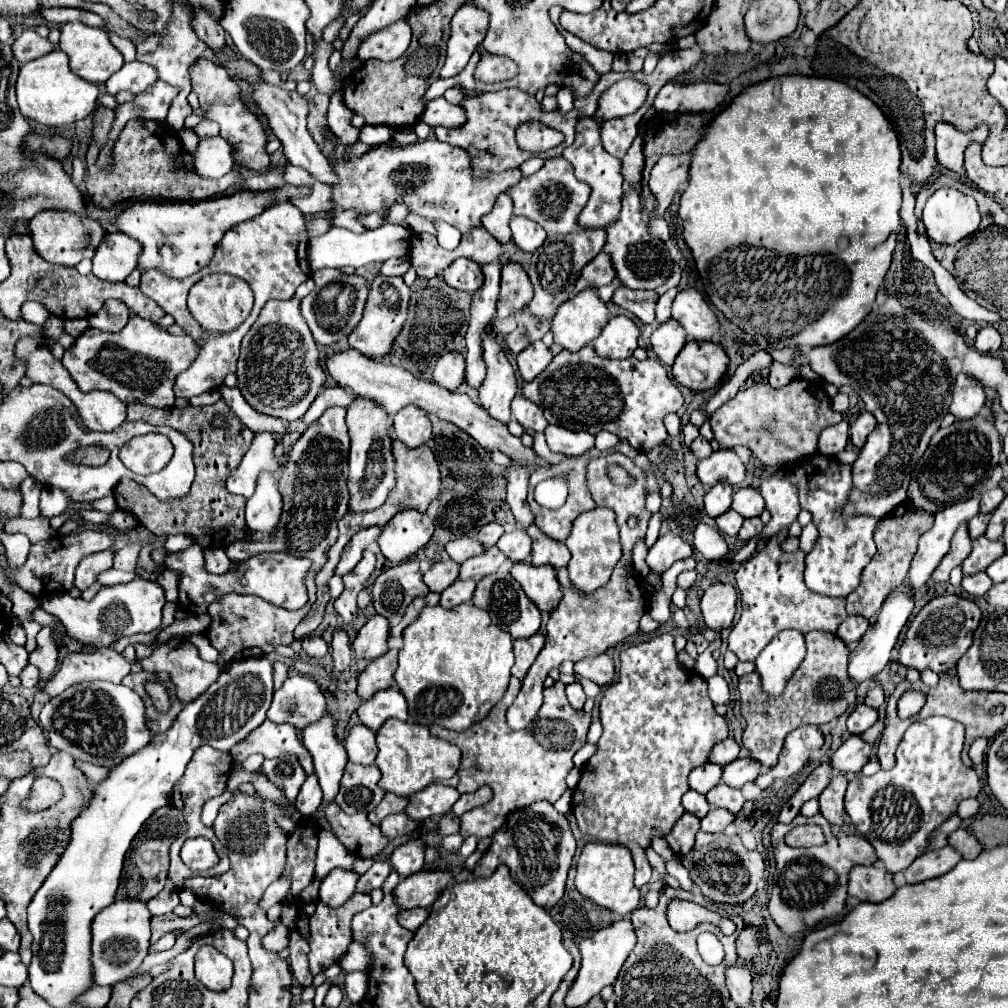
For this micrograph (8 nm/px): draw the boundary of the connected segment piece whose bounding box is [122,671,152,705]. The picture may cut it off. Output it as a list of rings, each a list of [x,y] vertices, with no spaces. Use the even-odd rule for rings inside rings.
[[[136,671],[136,673],[126,675],[126,677],[122,679],[122,683],[124,683],[126,687],[132,687],[132,691],[136,691],[136,693],[142,697],[144,705],[152,705],[148,693],[144,693],[144,679],[150,679],[150,675],[148,675],[146,671]]]

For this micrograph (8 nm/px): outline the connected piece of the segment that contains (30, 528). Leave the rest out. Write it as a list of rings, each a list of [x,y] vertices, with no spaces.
[[[42,515],[36,517],[36,519],[8,521],[4,529],[6,529],[6,533],[24,533],[24,535],[28,535],[30,543],[40,543],[40,541],[46,541],[48,537],[52,537],[52,527],[50,527],[48,519],[44,519]]]

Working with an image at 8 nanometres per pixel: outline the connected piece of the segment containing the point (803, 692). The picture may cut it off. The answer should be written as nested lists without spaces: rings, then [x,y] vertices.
[[[812,631],[806,635],[808,653],[798,671],[788,681],[782,697],[764,697],[760,691],[760,677],[756,673],[744,675],[738,679],[740,691],[740,715],[746,721],[742,745],[748,749],[750,757],[760,761],[764,767],[774,767],[778,761],[778,753],[782,749],[784,737],[806,723],[826,725],[832,719],[840,717],[846,709],[850,709],[858,701],[856,685],[848,677],[848,647],[836,635],[826,631]]]

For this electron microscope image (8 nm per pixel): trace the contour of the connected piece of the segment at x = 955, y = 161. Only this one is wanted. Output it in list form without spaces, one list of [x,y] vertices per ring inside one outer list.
[[[936,123],[934,135],[938,163],[944,165],[948,171],[964,177],[964,149],[968,147],[968,141],[984,143],[984,139],[988,137],[988,127],[980,125],[972,133],[960,133],[948,123]]]

